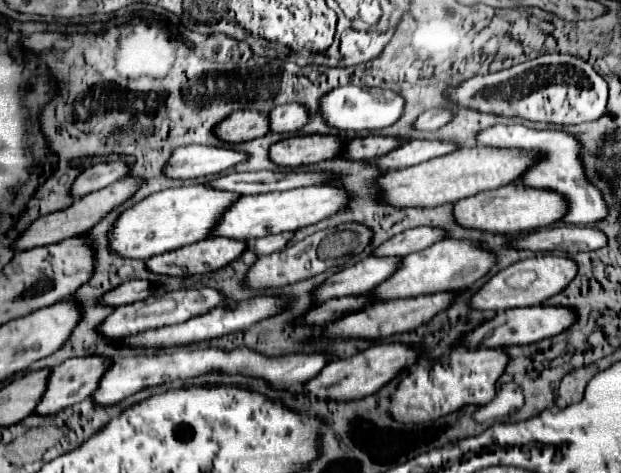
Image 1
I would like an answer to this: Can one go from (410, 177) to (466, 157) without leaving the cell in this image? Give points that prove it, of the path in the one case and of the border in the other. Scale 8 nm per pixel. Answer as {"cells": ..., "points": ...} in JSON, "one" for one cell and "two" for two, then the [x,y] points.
{"cells":"one","points":[[439,179]]}

